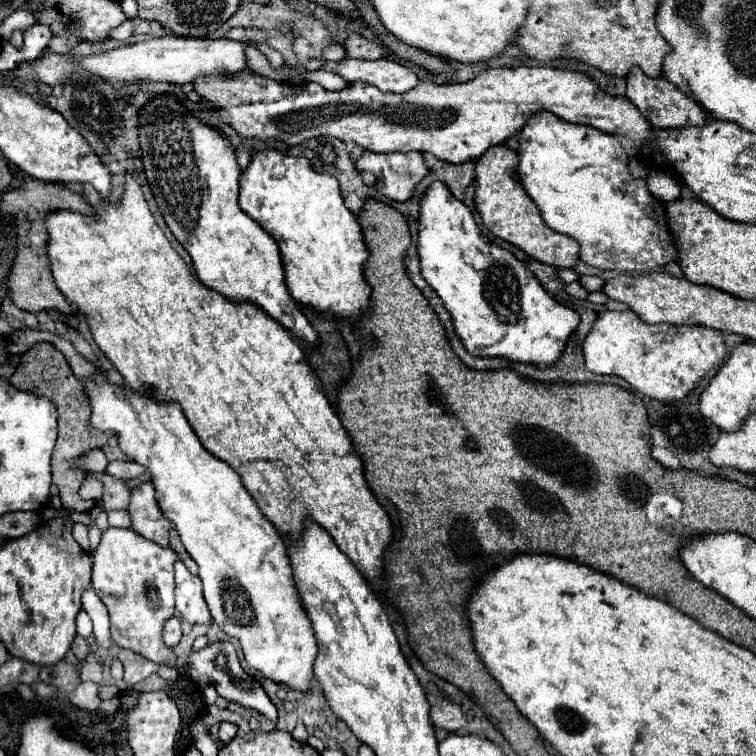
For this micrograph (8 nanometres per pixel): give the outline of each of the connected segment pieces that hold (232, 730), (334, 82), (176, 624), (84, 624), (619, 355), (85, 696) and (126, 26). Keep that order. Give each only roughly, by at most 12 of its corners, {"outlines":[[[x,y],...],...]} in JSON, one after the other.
{"outlines":[[[221,722],[217,734],[229,744],[237,734],[237,726]],[[327,70],[301,72],[307,82],[317,82],[329,92],[349,88],[345,80]],[[169,618],[163,626],[163,640],[175,646],[181,640],[181,620]],[[81,610],[77,616],[77,634],[93,636],[91,618]],[[605,310],[585,366],[681,400],[725,358],[721,332]],[[81,682],[71,702],[85,710],[97,710],[101,704],[99,686]],[[131,20],[109,32],[109,38],[125,42],[133,32]]]}

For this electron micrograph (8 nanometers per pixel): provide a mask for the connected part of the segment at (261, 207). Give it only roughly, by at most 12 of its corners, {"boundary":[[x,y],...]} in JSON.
{"boundary":[[277,148],[241,210],[279,244],[293,298],[357,320],[365,248],[337,178]]}

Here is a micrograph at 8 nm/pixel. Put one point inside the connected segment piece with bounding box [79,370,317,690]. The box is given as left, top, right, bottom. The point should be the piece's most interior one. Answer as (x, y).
(242, 560)

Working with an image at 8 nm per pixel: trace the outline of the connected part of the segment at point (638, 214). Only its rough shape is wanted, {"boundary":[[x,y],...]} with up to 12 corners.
{"boundary":[[547,110],[517,174],[601,270],[677,260],[619,140]]}

